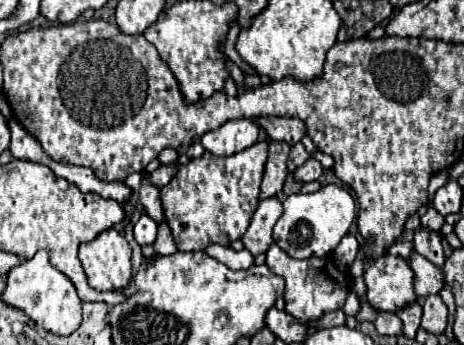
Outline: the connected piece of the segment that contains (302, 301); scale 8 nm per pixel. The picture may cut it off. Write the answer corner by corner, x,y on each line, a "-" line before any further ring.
273,243
267,251
267,267
285,279
285,313
293,315
299,323
309,323
323,317
325,313
341,309
347,299
347,273
337,267
333,257
293,259

